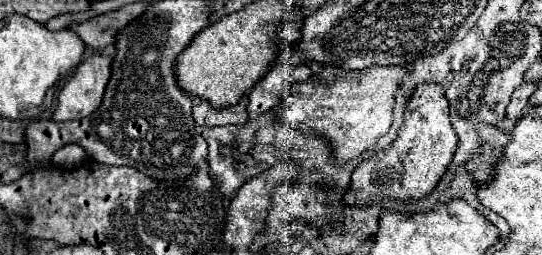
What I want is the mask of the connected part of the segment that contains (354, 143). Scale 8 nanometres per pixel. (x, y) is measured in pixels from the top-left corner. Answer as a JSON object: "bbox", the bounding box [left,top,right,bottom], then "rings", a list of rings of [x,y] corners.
{"bbox":[279,65,409,163],"rings":[[[327,65],[319,75],[311,75],[309,81],[295,83],[285,91],[279,119],[291,129],[323,135],[331,141],[337,163],[345,163],[373,147],[375,141],[389,131],[393,123],[395,93],[407,77],[409,69],[405,65],[371,65],[367,69],[341,69]]]}

